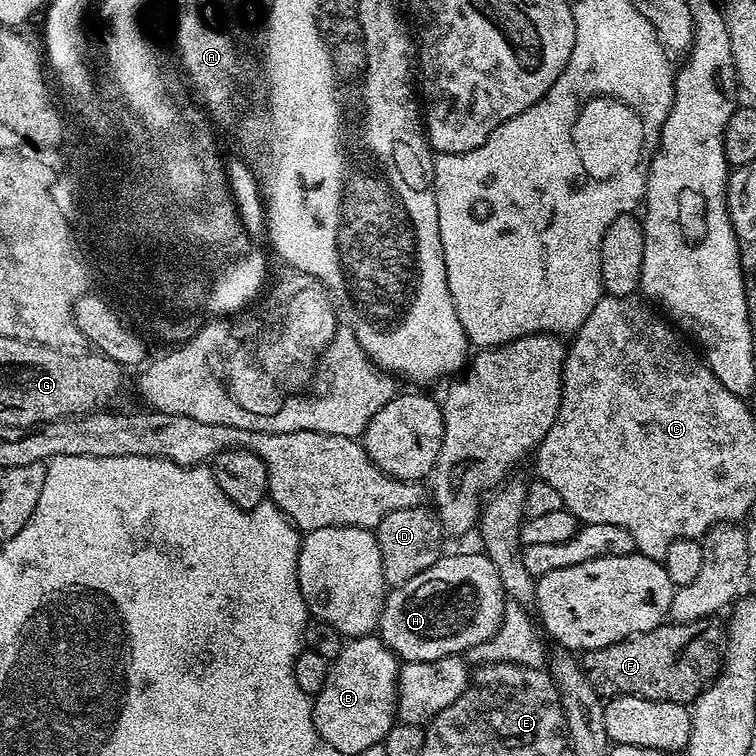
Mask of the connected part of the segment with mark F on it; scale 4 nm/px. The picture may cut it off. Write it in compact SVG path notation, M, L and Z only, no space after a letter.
M709 618L689 624L665 622L654 630L583 653L578 667L602 698L641 696L688 706L715 680L722 667L722 641L726 632L718 621Z

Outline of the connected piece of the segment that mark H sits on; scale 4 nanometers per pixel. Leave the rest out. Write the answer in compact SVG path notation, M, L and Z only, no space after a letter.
M483 551L460 552L457 556L441 555L422 574L414 574L410 582L395 585L385 595L380 611L378 635L401 661L430 662L443 656L467 653L474 646L486 642L496 633L502 622L506 597L494 562Z

